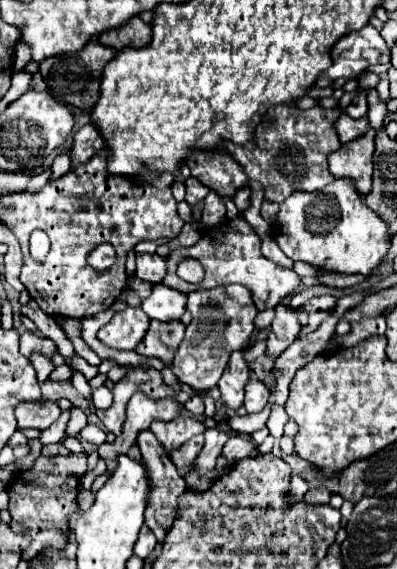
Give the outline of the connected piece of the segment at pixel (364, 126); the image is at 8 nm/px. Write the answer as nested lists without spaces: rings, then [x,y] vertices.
[[[347,113],[341,115],[341,119],[337,119],[337,137],[341,139],[341,143],[349,143],[353,139],[357,139],[359,135],[369,131],[369,119],[367,115],[361,119],[351,119]]]

